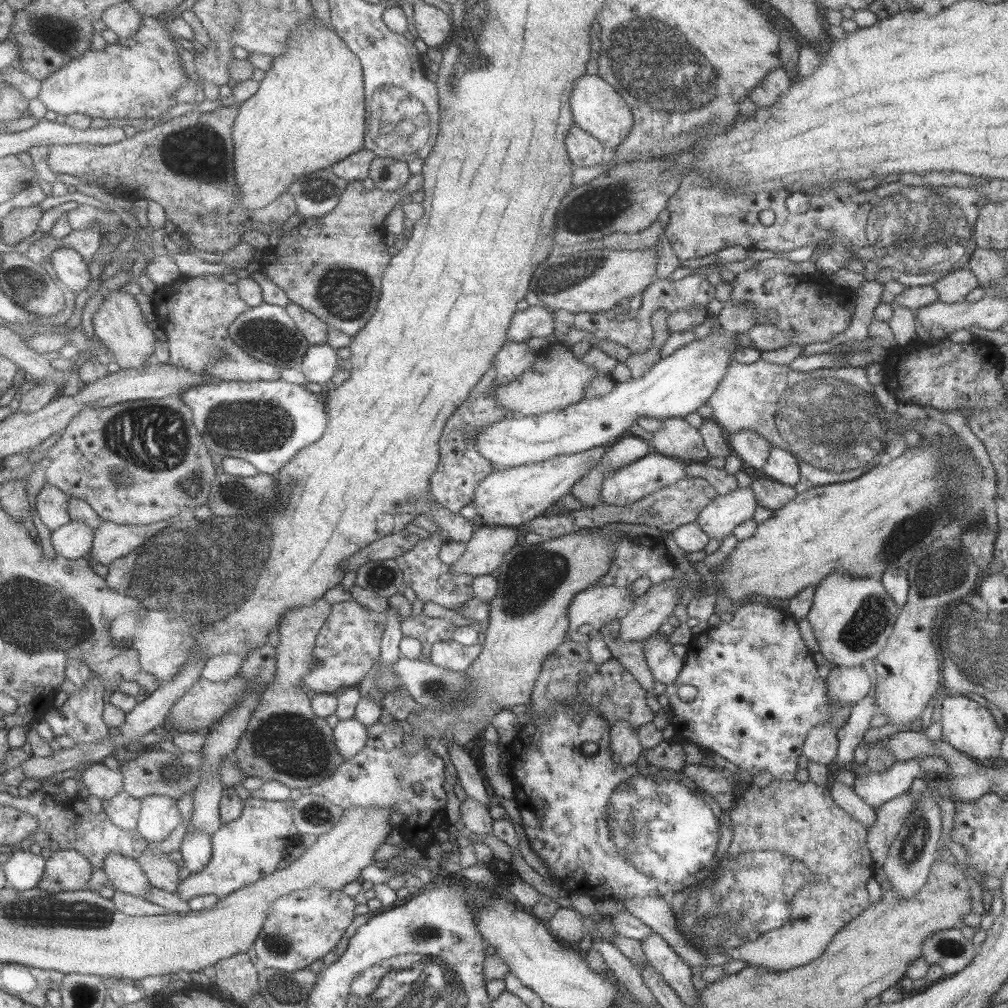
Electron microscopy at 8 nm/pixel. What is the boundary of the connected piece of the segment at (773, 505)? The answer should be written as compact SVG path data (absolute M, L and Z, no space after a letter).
M765 476L753 480L749 488L753 492L755 503L772 512L784 507L796 496L793 486L781 484Z

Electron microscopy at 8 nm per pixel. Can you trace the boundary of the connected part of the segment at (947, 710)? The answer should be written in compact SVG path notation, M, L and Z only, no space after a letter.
M949 694L942 698L940 720L942 724L942 740L948 742L955 750L971 758L997 758L1000 753L1002 730L992 714L981 704L968 697Z

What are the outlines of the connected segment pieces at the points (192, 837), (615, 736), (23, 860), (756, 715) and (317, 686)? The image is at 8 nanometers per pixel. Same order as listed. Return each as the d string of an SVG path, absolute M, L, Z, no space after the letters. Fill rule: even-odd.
M189 830L185 832L178 851L189 873L201 872L211 857L211 837L203 830Z
M616 720L610 727L610 749L618 765L633 764L642 754L638 729L626 720Z
M17 851L3 864L10 886L17 890L31 890L39 887L45 877L47 860L29 851Z
M753 601L743 602L739 608L732 612L732 618L728 622L719 621L716 626L708 626L705 630L693 635L683 657L683 666L679 674L671 684L666 685L666 691L664 692L668 698L669 710L672 712L671 724L675 734L681 740L692 742L699 746L702 751L719 754L719 756L733 763L737 768L745 770L751 776L754 774L761 775L765 772L765 774L771 774L772 778L770 780L788 781L793 779L797 766L796 758L801 754L801 747L807 736L807 731L811 730L816 724L829 723L836 732L844 723L844 720L847 720L850 706L838 706L836 700L828 700L828 696L826 696L826 682L817 676L817 666L815 661L813 661L813 653L805 647L797 629L797 620L787 610L776 609L768 604ZM680 684L690 684L696 688L696 695L692 701L682 702L677 697L677 687Z
M353 599L330 604L327 618L314 641L313 662L298 684L300 689L307 694L336 693L345 687L358 685L378 660L387 615L387 608L382 612L365 610Z

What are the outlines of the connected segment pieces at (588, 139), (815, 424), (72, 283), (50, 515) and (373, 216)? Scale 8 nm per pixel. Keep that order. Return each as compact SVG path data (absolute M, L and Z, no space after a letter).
M576 125L572 126L566 134L564 145L573 167L601 165L607 156L604 146Z
M760 358L757 362L753 362L753 364L740 364L739 362L732 361L727 365L727 371L725 371L725 375L723 375L723 379L719 382L717 389L707 400L708 409L711 412L709 418L713 419L726 435L739 431L751 431L763 437L772 447L779 446L785 452L790 452L799 460L799 474L805 480L809 480L809 484L812 484L812 486L846 483L848 480L855 480L855 477L863 476L863 473L867 472L870 468L875 468L875 465L886 461L884 449L889 444L885 412L881 410L880 404L877 403L876 397L872 393L873 386L868 383L865 374L865 368L817 368L817 370L812 372L791 372L788 370L787 365L769 364L769 362L763 362Z
M57 247L50 259L58 278L75 294L85 292L89 288L89 282L93 282L93 276L89 275L89 264L77 250Z
M46 482L38 494L37 511L42 522L51 530L57 530L72 521L69 513L71 496L67 492Z
M413 174L405 184L391 192L375 186L371 190L365 190L362 181L349 181L331 212L313 219L304 219L296 227L283 233L277 247L267 247L263 250L259 257L262 272L273 284L283 289L289 303L308 310L319 317L319 320L348 337L355 336L375 310L380 293L381 275L392 257L387 253L388 246L381 242L385 233L383 223L386 214L389 214L404 196L419 190L421 183L420 174Z

